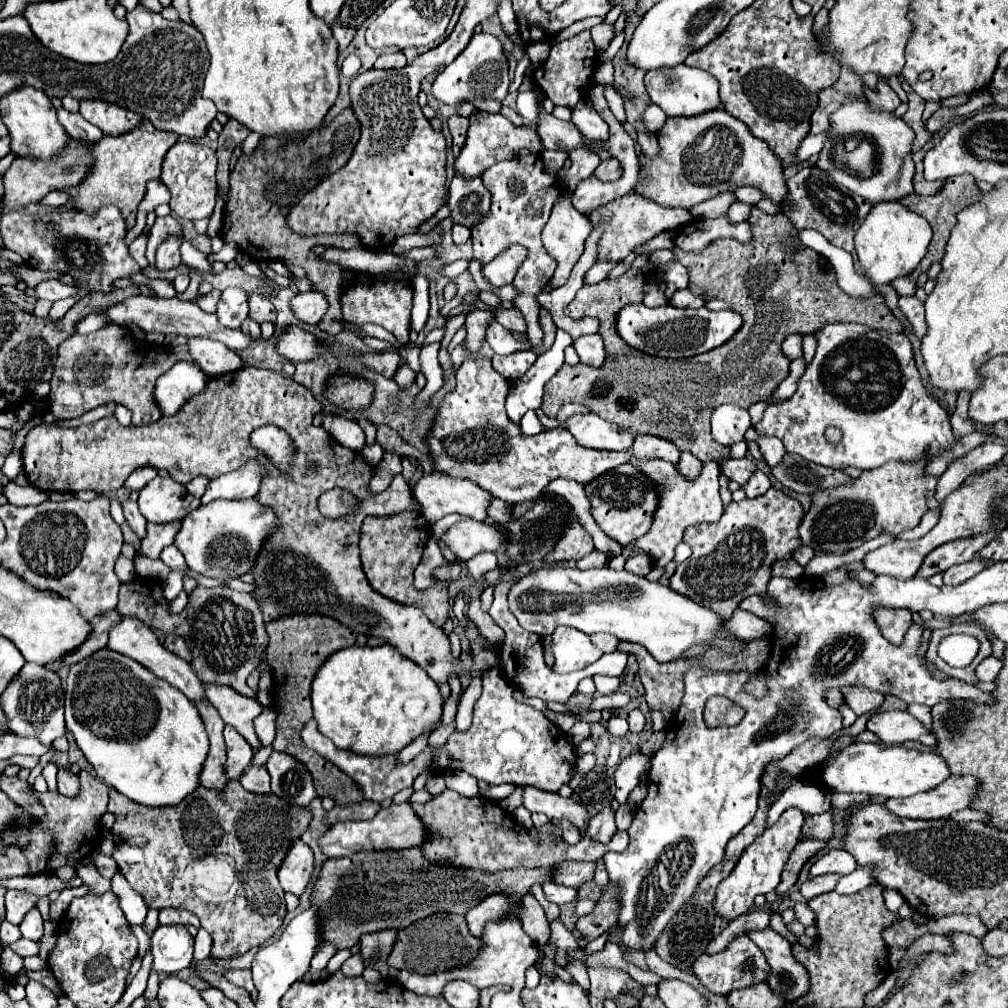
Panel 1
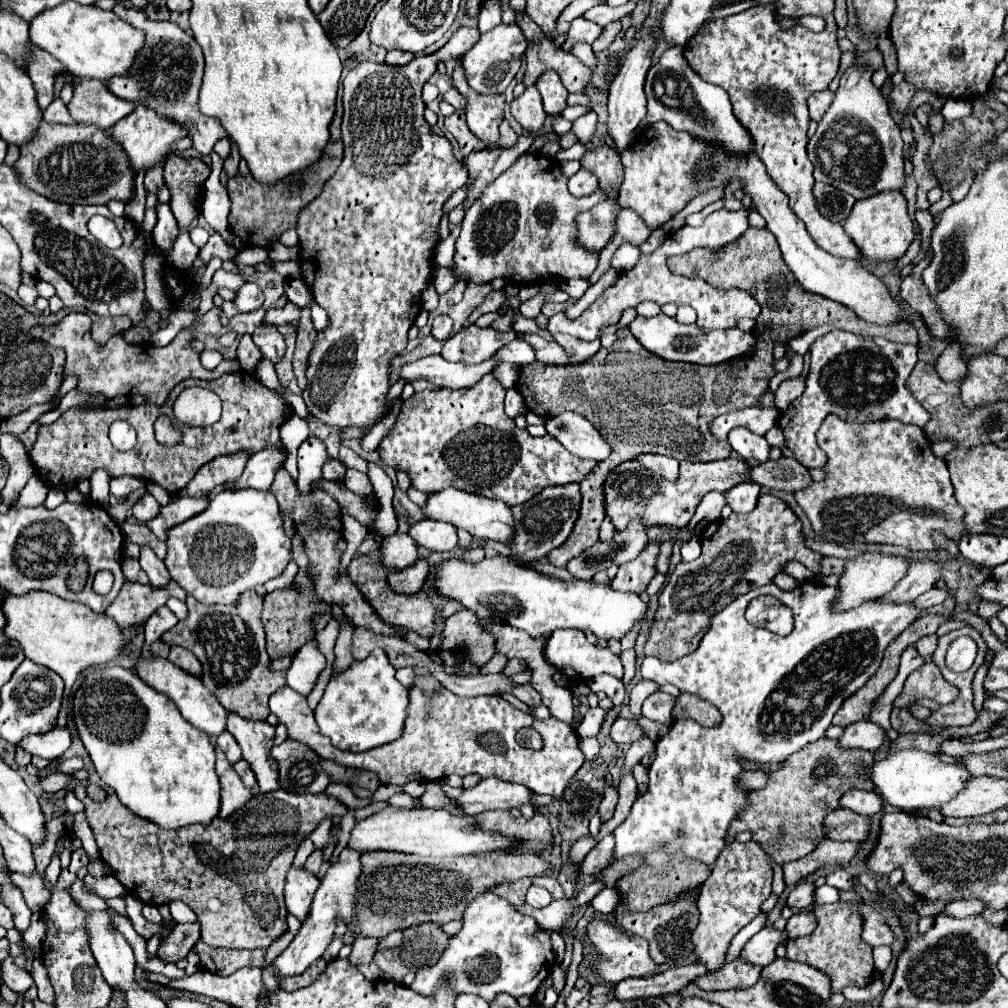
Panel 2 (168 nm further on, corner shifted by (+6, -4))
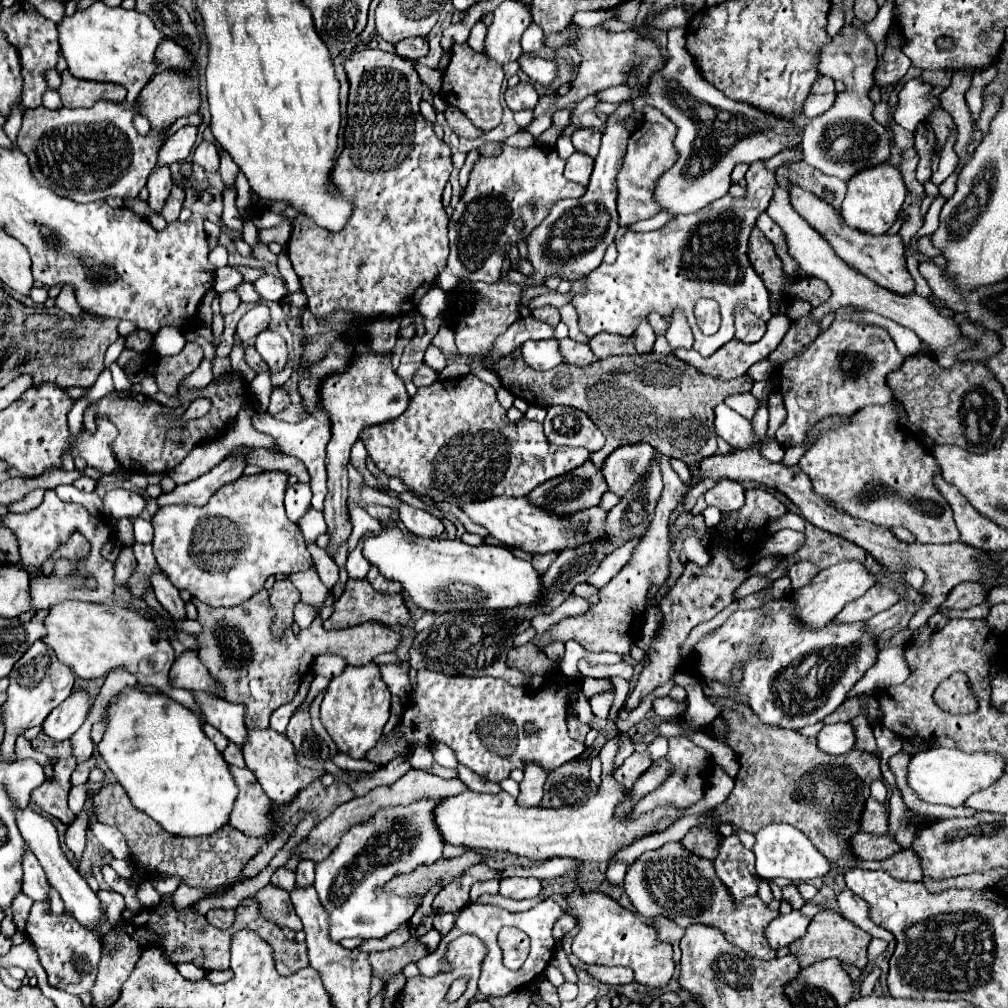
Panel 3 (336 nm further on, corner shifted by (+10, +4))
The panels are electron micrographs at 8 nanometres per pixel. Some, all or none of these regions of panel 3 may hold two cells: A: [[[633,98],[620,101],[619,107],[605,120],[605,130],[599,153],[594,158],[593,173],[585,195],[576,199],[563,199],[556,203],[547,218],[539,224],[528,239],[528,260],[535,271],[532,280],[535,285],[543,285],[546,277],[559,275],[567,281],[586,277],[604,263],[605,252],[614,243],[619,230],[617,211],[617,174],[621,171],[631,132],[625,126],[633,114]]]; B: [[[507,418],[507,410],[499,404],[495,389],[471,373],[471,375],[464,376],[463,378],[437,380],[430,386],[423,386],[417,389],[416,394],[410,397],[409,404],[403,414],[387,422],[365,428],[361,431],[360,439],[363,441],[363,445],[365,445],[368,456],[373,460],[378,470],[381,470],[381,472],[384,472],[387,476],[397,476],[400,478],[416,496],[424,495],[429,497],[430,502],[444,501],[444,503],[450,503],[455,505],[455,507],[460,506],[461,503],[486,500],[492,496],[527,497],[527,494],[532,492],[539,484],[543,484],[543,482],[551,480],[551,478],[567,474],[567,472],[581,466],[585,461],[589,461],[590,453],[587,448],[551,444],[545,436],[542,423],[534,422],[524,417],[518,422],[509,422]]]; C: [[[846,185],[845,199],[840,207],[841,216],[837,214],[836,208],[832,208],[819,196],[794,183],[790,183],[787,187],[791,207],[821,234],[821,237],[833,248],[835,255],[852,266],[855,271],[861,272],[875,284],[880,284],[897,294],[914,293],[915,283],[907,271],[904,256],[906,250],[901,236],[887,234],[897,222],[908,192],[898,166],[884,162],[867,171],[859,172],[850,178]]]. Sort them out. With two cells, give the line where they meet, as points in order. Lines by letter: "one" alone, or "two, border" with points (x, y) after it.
A: one
B: one
C: two, border (841, 216), (846, 223), (861, 231), (886, 234)

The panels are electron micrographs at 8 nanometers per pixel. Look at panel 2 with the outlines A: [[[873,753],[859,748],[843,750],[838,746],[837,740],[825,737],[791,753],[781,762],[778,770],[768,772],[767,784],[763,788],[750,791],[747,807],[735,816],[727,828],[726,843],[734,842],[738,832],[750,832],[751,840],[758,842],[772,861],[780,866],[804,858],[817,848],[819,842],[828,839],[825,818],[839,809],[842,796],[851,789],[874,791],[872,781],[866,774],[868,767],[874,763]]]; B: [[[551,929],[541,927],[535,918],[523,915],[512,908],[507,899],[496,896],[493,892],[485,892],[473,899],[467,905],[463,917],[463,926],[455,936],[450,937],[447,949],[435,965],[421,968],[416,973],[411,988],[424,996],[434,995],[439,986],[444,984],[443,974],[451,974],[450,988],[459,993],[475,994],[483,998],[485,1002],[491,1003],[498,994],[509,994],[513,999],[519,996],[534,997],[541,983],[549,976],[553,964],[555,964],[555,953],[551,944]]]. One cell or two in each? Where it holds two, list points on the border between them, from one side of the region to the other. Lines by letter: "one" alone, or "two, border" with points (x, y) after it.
A: one
B: one

